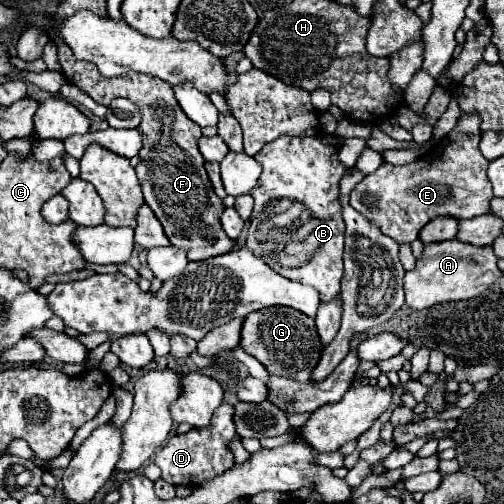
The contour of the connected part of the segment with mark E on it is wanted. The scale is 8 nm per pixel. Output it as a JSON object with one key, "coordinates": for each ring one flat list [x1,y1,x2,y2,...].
{"coordinates":[[462,114,456,122,456,126,450,130,446,140,432,148,432,152,420,156,418,160,404,164,404,166,392,166,392,164,382,164,374,174,364,176,354,190,350,192,350,206,364,214,368,220,380,226,380,230,394,238,396,242,412,242,422,226,436,218,436,216,454,216,454,218,474,218,480,214,490,212,490,200,492,196,492,186,486,176,488,170,488,160,482,156,478,142,480,142,480,122,476,114]]}

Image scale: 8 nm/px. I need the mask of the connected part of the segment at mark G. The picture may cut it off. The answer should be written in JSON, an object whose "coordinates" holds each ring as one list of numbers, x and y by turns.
{"coordinates":[[270,306,248,314,244,318,240,336,240,348,254,356,260,364,264,364,270,374,290,378,296,382,310,380,310,372,314,370,314,364,318,364,322,352,314,318,288,306]]}

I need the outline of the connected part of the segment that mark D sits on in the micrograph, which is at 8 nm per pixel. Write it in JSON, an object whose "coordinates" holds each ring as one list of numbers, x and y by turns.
{"coordinates":[[224,402,212,418,212,424,208,428,194,428,188,434,176,434,172,436,154,456,154,462,160,466,162,470,162,480,166,480,168,484,184,484,184,482,192,482,192,484,200,484,206,480,212,480,220,474,224,474,226,470,230,470,234,466,234,454,228,448,230,442,234,440,242,440,238,438,238,432,234,430,234,404]]}

